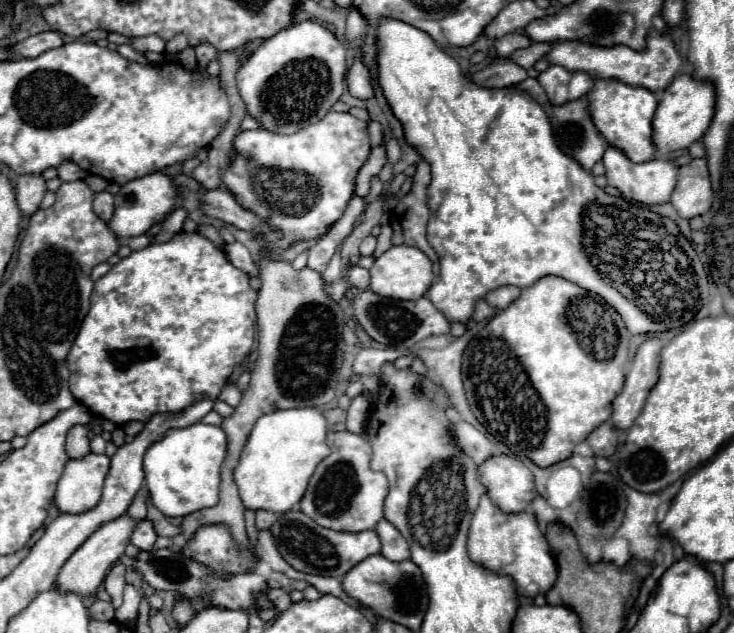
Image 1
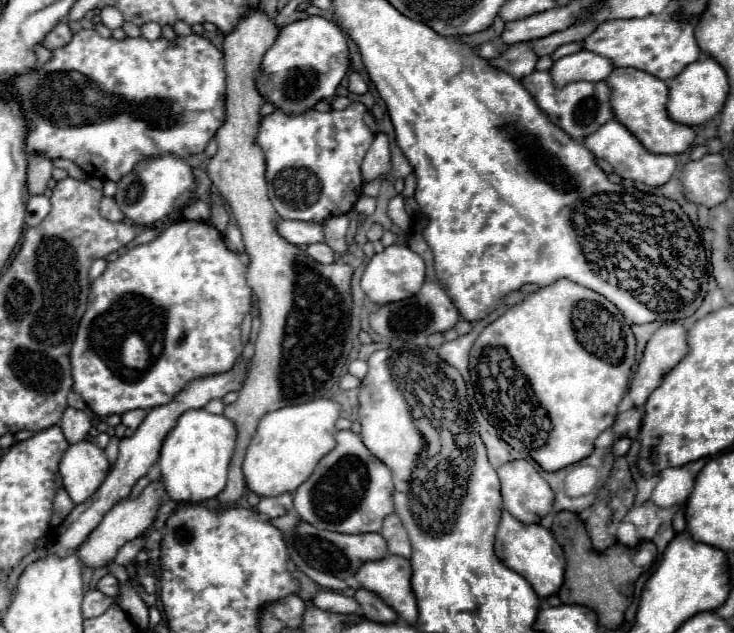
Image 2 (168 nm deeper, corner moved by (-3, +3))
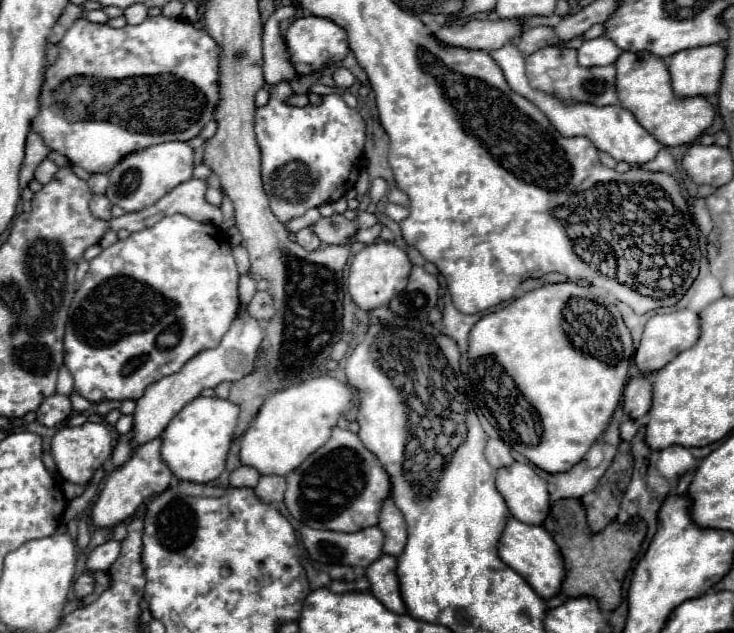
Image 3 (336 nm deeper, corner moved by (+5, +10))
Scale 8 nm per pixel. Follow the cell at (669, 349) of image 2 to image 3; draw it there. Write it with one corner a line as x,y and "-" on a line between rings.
679,309
673,313
653,315
643,331
643,339
635,351
635,363
643,373
655,373
665,367
677,353
693,347
699,339
699,315
689,309

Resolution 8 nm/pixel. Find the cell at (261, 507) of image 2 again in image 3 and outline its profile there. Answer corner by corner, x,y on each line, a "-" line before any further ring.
263,475
255,487
255,493
267,501
267,503
273,503
273,501
283,501
283,493
285,493
287,485
285,485
285,477
279,477
279,475

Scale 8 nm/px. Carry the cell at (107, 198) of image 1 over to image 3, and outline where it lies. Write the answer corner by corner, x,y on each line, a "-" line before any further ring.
93,195
89,209
97,219
103,219
103,221
111,219
111,203
105,195

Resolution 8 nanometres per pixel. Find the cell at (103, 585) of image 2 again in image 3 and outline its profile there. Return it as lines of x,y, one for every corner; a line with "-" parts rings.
83,573
81,577
77,577
77,581
73,585
73,595
77,599
81,599
81,597
85,597
85,595
89,595
93,591
93,585
95,585
93,575
91,573

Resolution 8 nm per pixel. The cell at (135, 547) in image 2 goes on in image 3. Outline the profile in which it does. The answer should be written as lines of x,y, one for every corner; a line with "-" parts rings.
107,541
95,547
87,557
87,571
107,571
119,557
119,549
121,549
119,541

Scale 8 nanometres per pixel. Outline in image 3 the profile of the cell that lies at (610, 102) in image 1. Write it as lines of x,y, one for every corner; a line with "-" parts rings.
621,53
615,61
617,65
617,93
621,105
629,109
659,143
671,145
687,145
693,143
707,127
711,127
715,119
715,109
707,97
679,97
673,93
671,77
667,71
665,59
653,53

